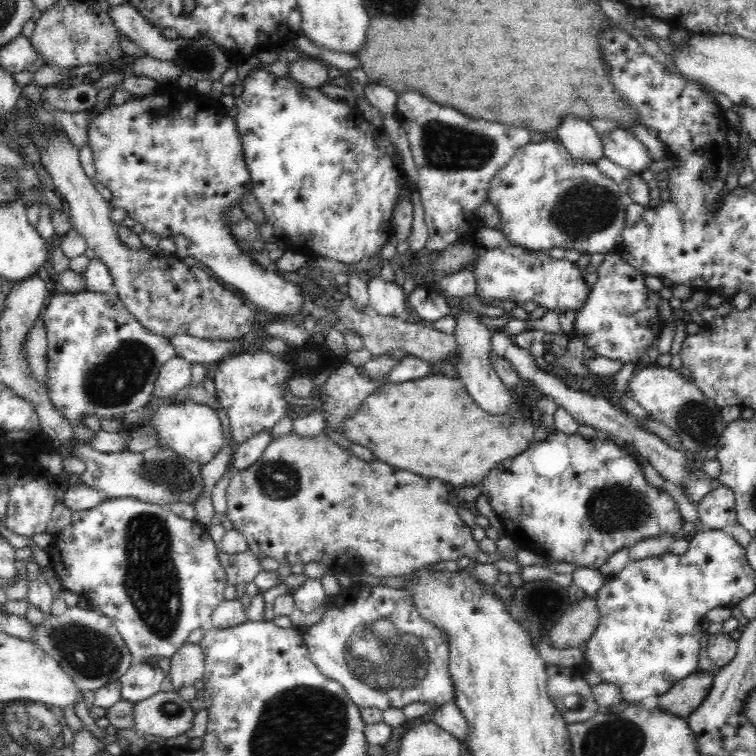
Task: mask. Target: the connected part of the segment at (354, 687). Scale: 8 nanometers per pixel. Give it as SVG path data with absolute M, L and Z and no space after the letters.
M353 585L326 606L317 623L301 632L318 670L344 687L360 709L403 709L415 702L437 708L454 699L444 634L420 617L406 590Z

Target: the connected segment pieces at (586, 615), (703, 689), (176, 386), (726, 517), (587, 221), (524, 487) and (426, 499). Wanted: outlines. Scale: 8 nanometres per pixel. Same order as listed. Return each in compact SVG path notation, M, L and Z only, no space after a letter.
M593 597L571 603L560 620L550 629L548 643L556 649L567 649L585 644L598 624L598 609Z
M694 671L676 682L668 692L657 698L658 709L670 715L687 718L696 710L711 690L713 676L704 671Z
M174 356L160 366L153 393L158 398L172 397L191 380L192 363Z
M719 486L710 491L698 504L696 504L697 519L706 529L722 529L730 523L736 523L736 511L734 506L734 493L726 486Z
M545 140L539 143L530 143L523 146L514 156L508 161L508 164L499 170L495 177L490 181L488 185L487 192L488 199L490 203L495 205L500 212L501 223L498 228L508 237L510 244L515 244L516 246L521 246L528 250L534 251L546 251L548 252L551 248L563 248L566 250L578 250L580 253L588 254L609 254L614 252L614 250L619 249L619 244L621 243L621 237L623 230L627 227L626 217L625 217L625 207L627 204L625 193L622 192L621 187L618 186L617 182L614 182L611 178L606 177L606 175L598 171L596 164L586 163L584 161L574 160L570 153L566 151L564 145L560 140L558 142Z
M580 434L550 435L526 452L500 462L479 487L502 523L504 536L512 539L519 549L554 561L569 562L576 568L599 570L617 550L630 548L646 538L675 535L682 528L683 518L668 492L652 488L634 458L600 436L589 442Z
M291 433L278 438L278 440L272 440L254 466L250 466L244 472L237 472L230 478L225 494L227 498L226 521L229 527L236 529L246 538L248 549L258 558L268 556L268 558L278 560L279 564L290 562L293 565L300 562L304 562L306 565L314 561L321 562L333 574L347 570L350 573L367 573L380 576L380 578L383 576L402 576L402 574L410 574L422 566L436 564L441 560L456 562L461 556L475 558L480 564L494 562L494 558L490 558L488 553L482 553L479 550L479 542L474 539L471 529L458 517L457 509L451 503L449 492L449 486L440 480L425 480L418 474L413 474L408 470L398 470L380 461L363 462L351 450L342 450L324 433L316 436L316 438L299 438Z

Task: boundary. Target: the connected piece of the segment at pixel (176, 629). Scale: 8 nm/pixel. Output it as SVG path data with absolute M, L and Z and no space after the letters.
M134 497L128 498L113 498L103 500L98 506L73 511L70 524L66 525L64 530L61 530L46 549L49 554L49 562L56 578L64 586L65 590L78 594L81 600L91 601L99 612L107 616L116 630L122 635L129 651L131 652L133 664L153 664L161 658L171 660L172 655L186 642L188 636L196 630L196 628L206 627L210 624L210 616L212 610L224 600L224 588L227 584L227 576L224 569L218 563L216 557L217 548L212 542L209 534L200 527L194 520L184 519L169 509L165 509L163 505L156 505L149 502L142 502Z

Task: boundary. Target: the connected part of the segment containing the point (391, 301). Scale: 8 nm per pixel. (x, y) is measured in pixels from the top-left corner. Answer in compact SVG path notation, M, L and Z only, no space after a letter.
M372 273L372 276L367 282L368 286L368 295L369 295L369 304L372 308L376 309L376 312L382 316L387 317L400 317L407 308L408 302L407 297L404 296L403 290L394 283L394 281L384 281L379 277L375 277Z

